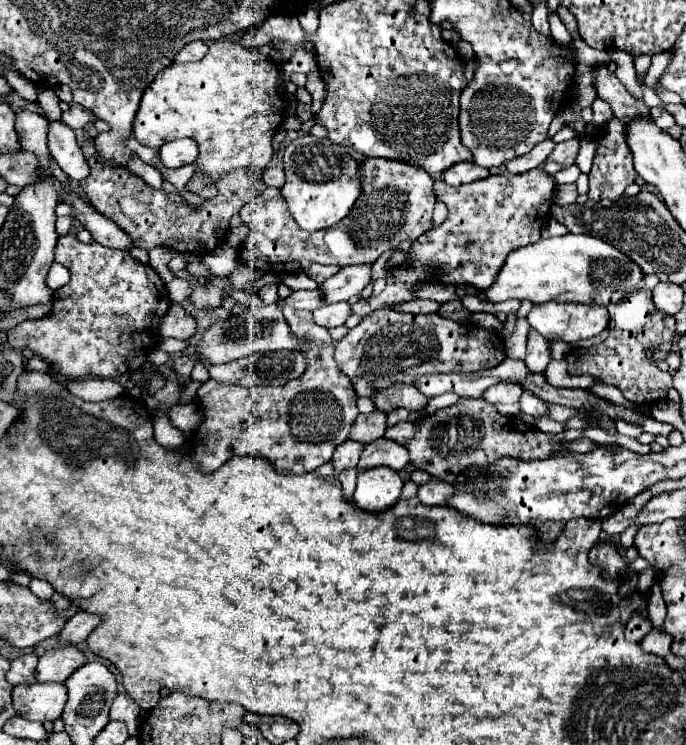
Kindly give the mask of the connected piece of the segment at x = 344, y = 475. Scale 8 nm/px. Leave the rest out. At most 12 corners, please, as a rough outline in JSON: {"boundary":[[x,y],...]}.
{"boundary":[[343,470],[337,474],[343,496],[351,500],[355,492],[355,470]]}

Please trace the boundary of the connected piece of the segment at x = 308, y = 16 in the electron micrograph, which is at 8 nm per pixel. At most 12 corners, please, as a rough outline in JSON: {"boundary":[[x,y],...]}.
{"boundary":[[315,6],[299,14],[299,24],[305,32],[315,32],[317,16]]}

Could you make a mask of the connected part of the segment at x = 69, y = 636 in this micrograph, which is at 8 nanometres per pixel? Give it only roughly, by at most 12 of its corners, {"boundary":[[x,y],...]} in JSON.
{"boundary":[[77,612],[61,630],[63,644],[77,644],[101,624],[99,614]]}

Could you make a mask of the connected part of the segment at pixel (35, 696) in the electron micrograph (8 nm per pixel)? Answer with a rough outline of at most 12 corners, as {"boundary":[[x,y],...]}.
{"boundary":[[61,682],[13,688],[17,716],[57,720],[67,702]]}

